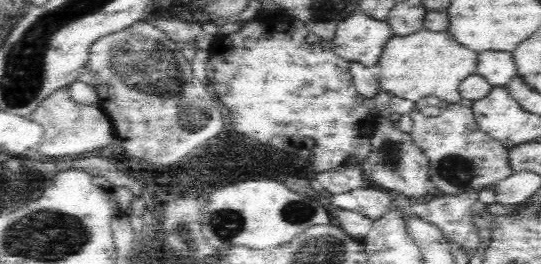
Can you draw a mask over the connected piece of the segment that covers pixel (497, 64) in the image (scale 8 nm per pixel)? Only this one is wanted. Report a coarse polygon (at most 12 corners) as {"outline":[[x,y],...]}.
{"outline":[[509,52],[477,56],[476,74],[491,87],[516,78]]}

